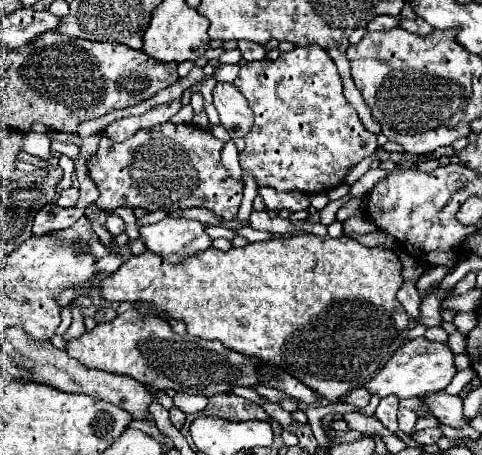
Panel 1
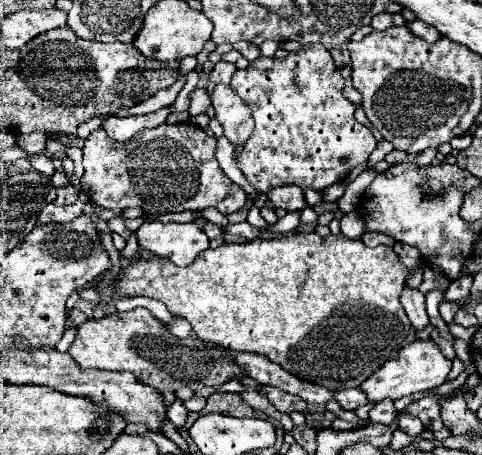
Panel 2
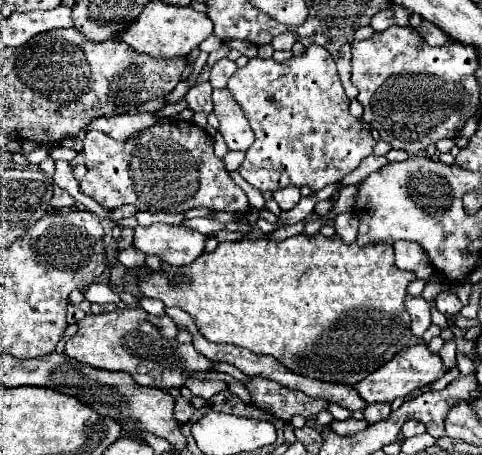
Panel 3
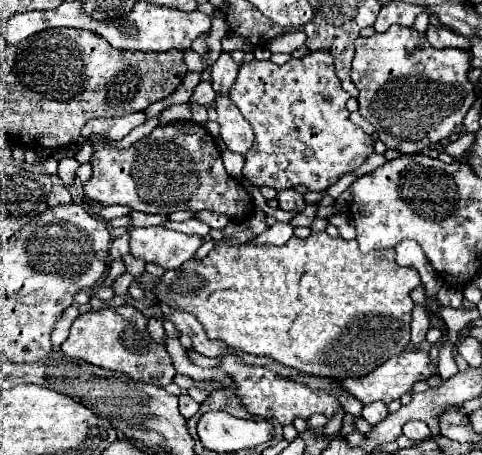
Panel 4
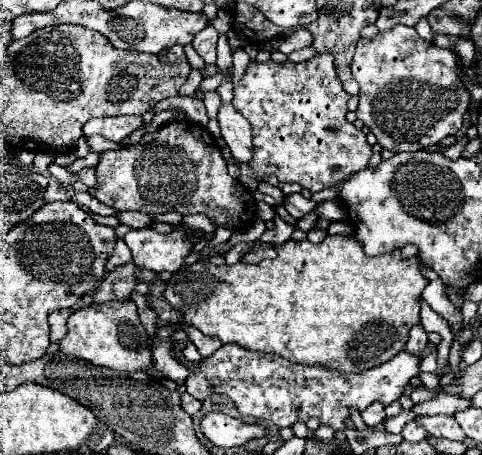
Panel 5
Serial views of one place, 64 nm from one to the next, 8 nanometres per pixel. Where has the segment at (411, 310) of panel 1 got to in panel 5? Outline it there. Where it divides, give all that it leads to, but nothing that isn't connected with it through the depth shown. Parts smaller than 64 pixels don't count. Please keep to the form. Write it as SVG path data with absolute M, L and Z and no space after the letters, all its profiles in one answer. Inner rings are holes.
M422 324L412 326L412 330L410 330L410 340L408 340L408 344L406 344L406 350L408 350L410 354L420 356L420 354L426 350L426 346L428 346L428 334L426 334L426 330L422 328Z

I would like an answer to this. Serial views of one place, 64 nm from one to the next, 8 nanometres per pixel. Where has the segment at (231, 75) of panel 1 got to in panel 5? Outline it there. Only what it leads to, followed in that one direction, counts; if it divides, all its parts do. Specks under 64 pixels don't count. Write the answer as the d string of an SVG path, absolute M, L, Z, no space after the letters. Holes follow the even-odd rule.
M224 34L218 38L218 58L216 58L216 66L218 66L220 72L232 70L232 52L228 48L228 40L226 40ZM232 76L228 78L228 80L224 80L218 88L216 88L216 92L220 94L220 98L222 103L229 104L233 100L233 89L234 89L234 82L232 82Z

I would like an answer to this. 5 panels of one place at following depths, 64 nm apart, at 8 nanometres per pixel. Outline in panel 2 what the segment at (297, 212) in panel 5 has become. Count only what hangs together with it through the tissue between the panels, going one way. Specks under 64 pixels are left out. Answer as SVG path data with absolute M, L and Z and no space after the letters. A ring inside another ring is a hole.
M292 186L292 188L270 188L266 192L266 196L274 208L284 208L286 212L296 212L296 210L306 208L304 192L302 192L302 188L296 188L296 186Z

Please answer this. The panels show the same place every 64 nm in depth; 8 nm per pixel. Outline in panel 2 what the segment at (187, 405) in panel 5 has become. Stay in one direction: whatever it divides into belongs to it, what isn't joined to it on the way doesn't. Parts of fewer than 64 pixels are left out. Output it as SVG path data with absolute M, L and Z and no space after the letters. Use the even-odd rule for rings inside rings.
M176 400L174 404L168 406L168 418L170 418L170 422L174 422L176 428L182 428L184 426L186 416L188 416L188 410L184 408L182 400Z

